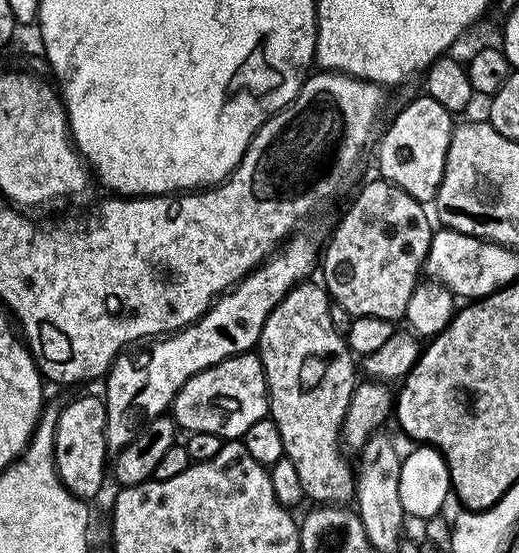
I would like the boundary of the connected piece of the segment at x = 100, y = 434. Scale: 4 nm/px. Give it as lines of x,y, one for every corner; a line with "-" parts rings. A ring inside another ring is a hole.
101,394
82,395
58,412
55,427
55,467
60,482
78,499
93,501
102,491
102,482
108,479
108,448
106,445
106,400

